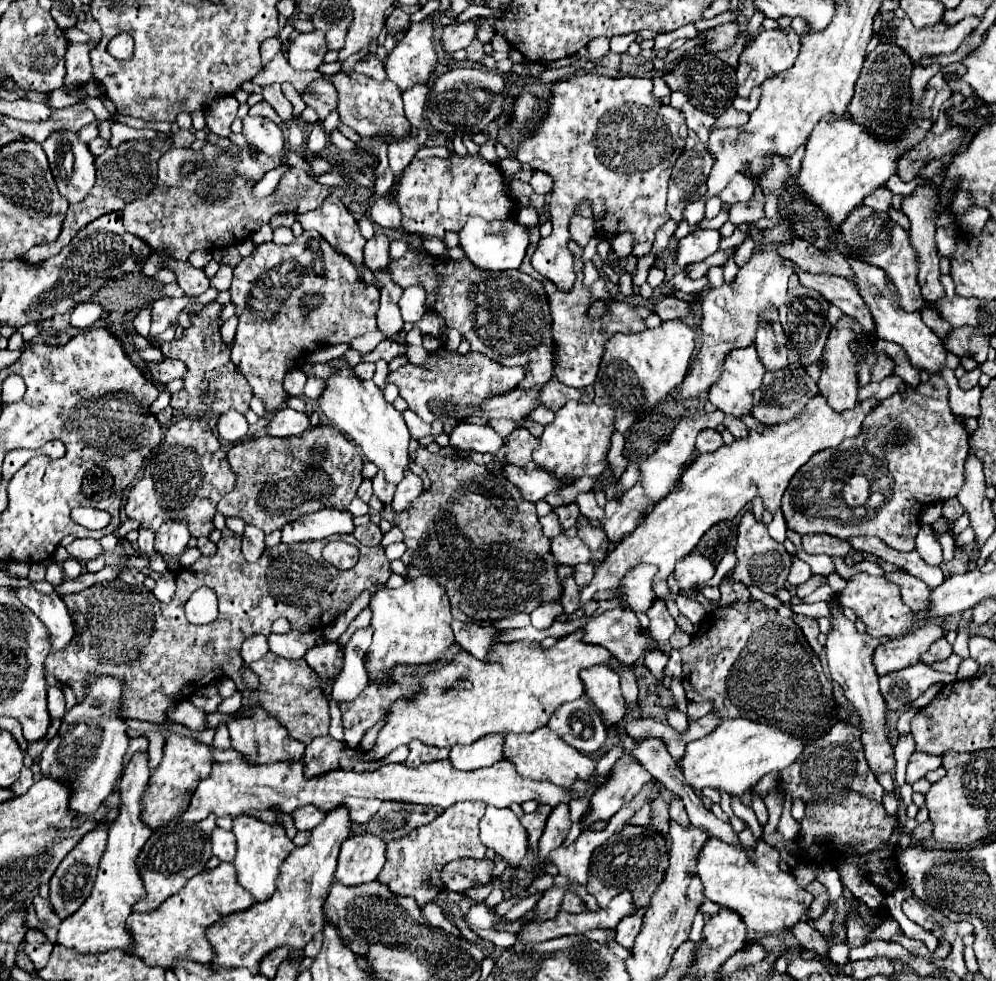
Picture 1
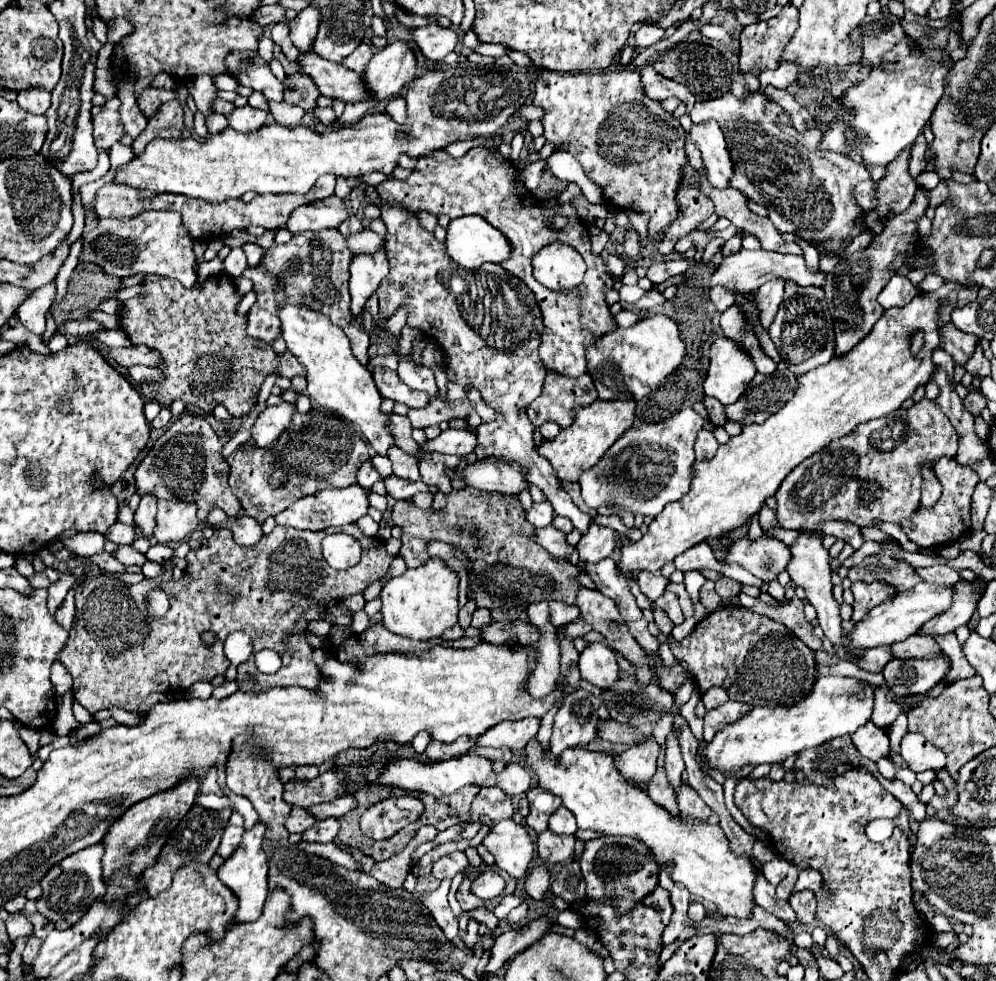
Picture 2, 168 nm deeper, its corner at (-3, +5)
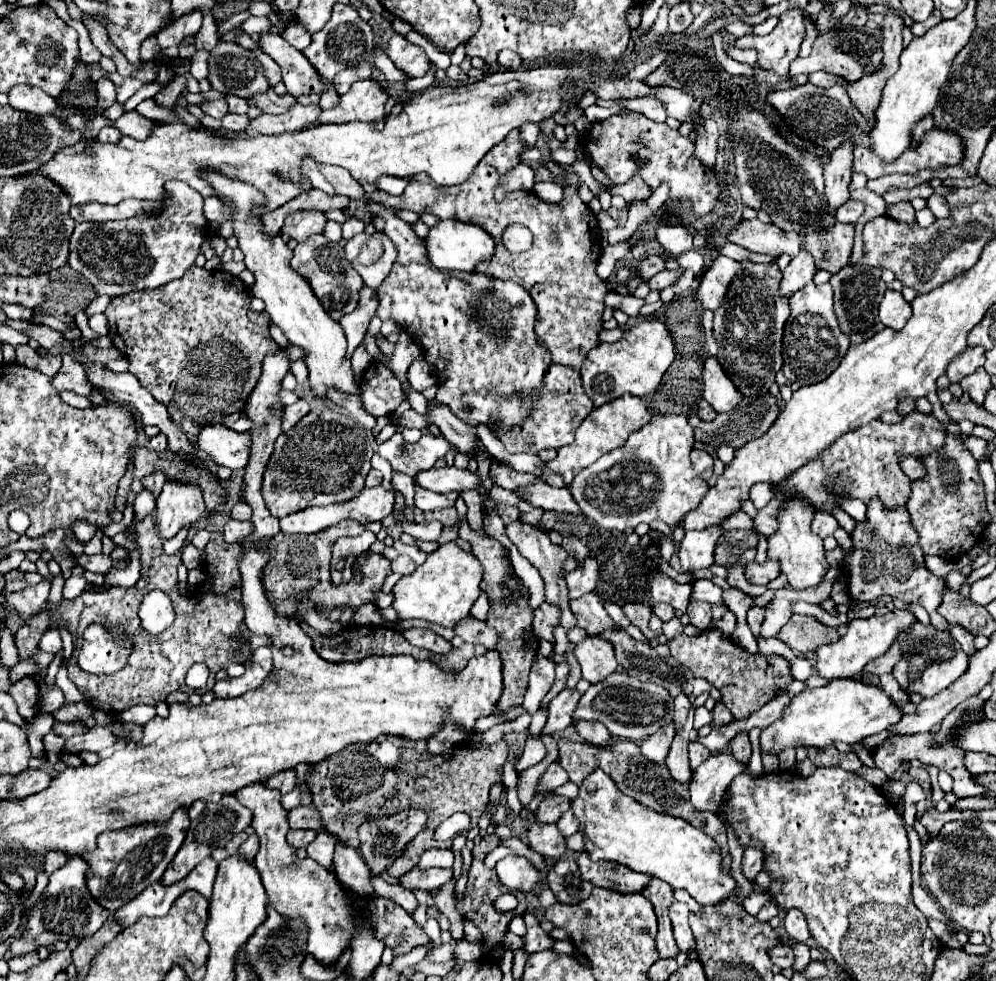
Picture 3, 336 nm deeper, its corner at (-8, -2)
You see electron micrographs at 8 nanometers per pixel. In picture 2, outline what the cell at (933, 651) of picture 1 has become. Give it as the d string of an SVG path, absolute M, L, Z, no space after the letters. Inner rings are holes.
M913 634L907 640L893 644L893 654L895 654L895 658L925 658L925 660L929 660L929 658L941 656L943 650L933 638Z

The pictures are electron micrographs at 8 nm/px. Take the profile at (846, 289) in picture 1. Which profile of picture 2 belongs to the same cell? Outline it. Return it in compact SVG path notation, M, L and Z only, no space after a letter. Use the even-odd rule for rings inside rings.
M741 250L739 254L733 254L719 264L715 274L711 276L711 286L721 284L731 292L735 292L735 290L737 292L753 292L753 290L757 290L759 286L763 286L765 282L769 282L773 278L783 278L785 282L793 280L801 286L821 286L823 288L827 274L823 270L809 270L803 256L767 252L767 250Z

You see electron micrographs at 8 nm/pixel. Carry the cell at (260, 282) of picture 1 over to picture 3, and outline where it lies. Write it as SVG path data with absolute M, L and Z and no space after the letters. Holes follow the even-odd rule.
M324 235L310 237L294 249L292 267L312 283L314 295L322 301L322 305L328 305L328 311L332 311L334 321L356 309L358 291L364 287L364 281L362 277L358 277L356 269L346 261L344 249L338 243L328 241Z

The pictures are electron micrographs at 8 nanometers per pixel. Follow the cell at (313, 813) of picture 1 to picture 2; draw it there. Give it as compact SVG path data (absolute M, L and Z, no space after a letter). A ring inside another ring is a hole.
M293 806L293 810L291 810L291 816L287 818L287 822L285 822L285 828L289 830L289 832L305 832L307 828L311 828L313 824L315 824L317 820L313 818L313 814L309 814L309 810L305 810L305 808L299 808L299 806Z

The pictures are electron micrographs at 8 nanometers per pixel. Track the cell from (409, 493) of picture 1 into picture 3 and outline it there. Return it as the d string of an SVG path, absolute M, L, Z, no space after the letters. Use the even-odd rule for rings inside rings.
M396 433L392 439L378 447L378 453L390 461L394 471L414 477L418 471L430 469L438 459L446 455L448 449L452 449L452 445L442 435L422 435L420 441L408 443L400 433Z

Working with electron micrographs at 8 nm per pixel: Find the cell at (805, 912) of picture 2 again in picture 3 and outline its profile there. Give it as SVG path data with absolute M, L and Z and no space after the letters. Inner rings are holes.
M788 909L784 921L782 921L786 933L796 941L802 941L804 939L810 939L810 931L808 931L808 923L806 923L806 917L798 911L798 909Z

